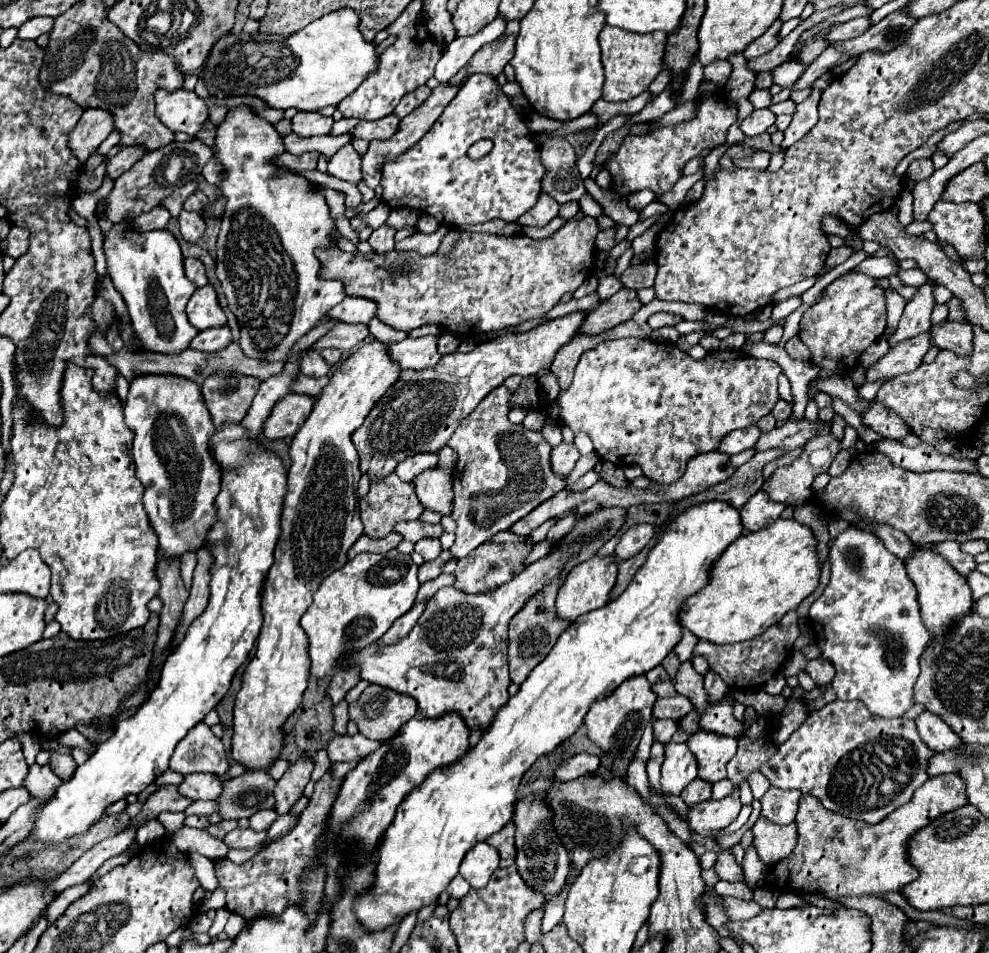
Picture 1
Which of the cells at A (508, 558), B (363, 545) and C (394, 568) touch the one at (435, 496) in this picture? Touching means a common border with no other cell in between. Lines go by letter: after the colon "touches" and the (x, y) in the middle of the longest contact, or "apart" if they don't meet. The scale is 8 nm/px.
A: apart
B: apart
C: apart

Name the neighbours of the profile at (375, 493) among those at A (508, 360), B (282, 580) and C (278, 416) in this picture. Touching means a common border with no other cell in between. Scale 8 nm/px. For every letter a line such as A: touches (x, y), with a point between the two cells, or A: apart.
A: touches (383, 477)
B: touches (359, 516)
C: apart

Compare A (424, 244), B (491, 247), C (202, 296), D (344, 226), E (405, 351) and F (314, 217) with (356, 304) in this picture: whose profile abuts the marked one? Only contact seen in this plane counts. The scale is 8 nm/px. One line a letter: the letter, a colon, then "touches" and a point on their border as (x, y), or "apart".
A: apart
B: touches (366, 299)
C: apart
D: apart
E: apart
F: touches (335, 304)

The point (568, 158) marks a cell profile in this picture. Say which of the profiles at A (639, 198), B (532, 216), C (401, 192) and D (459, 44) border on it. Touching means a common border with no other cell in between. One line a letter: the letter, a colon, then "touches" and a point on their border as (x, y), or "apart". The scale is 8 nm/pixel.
A: apart
B: touches (551, 198)
C: touches (542, 165)
D: apart

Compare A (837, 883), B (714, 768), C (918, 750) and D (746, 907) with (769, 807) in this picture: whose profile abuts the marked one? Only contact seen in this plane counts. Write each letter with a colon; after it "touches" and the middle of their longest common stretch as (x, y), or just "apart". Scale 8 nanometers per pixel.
A: touches (798, 807)
B: apart
C: touches (787, 789)
D: apart

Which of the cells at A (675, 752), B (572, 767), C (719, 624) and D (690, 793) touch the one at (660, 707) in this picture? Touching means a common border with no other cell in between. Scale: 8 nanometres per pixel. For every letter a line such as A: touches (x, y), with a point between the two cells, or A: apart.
A: apart
B: apart
C: apart
D: apart

